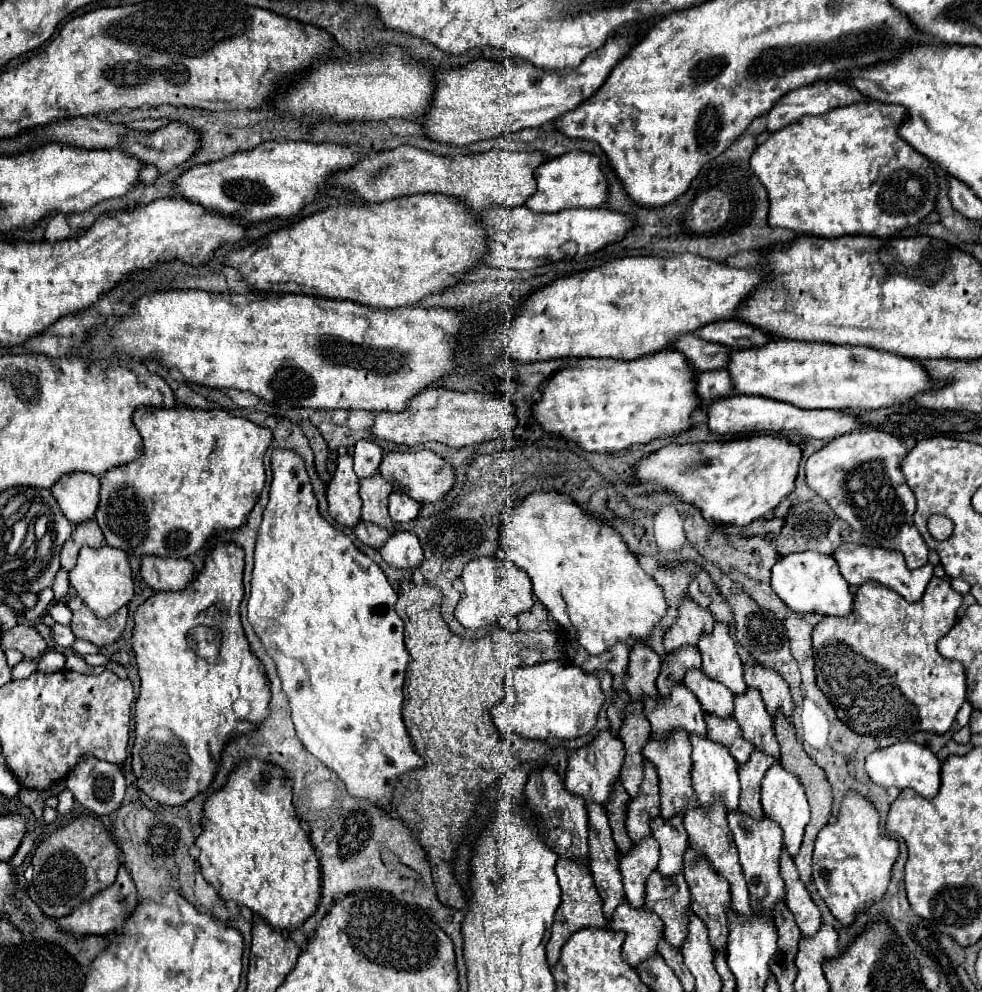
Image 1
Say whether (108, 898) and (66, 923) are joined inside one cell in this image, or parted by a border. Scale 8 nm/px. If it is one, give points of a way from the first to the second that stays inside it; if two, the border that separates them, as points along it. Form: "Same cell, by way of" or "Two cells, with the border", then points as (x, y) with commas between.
Same cell, by way of (95, 909), (89, 919)

